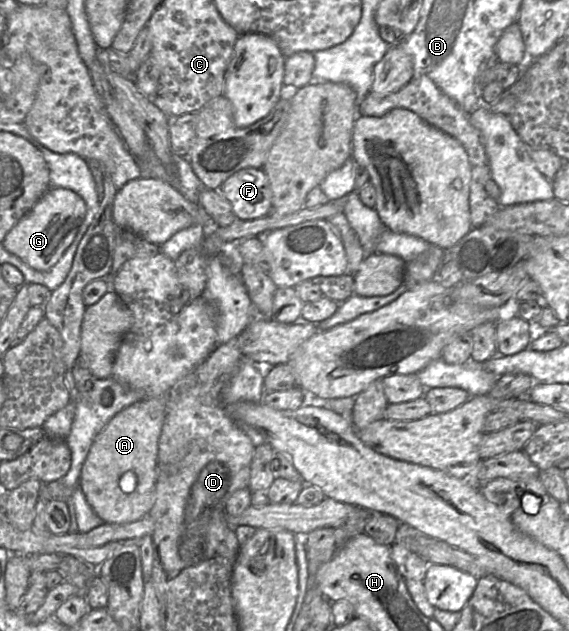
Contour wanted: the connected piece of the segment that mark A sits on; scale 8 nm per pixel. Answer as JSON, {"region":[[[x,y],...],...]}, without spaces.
{"region":[[[165,397],[144,398],[123,409],[96,436],[81,469],[79,487],[94,512],[107,524],[125,524],[146,517],[155,503],[159,439],[166,415]]]}

